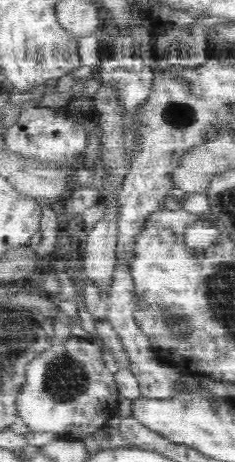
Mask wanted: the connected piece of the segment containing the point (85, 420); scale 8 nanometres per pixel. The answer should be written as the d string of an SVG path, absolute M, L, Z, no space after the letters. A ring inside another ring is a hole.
M71 336L59 345L50 345L29 363L25 386L17 398L17 409L22 422L29 426L32 432L57 432L64 439L81 440L107 425L108 420L118 412L118 400L115 367L105 362L100 348L88 338Z

